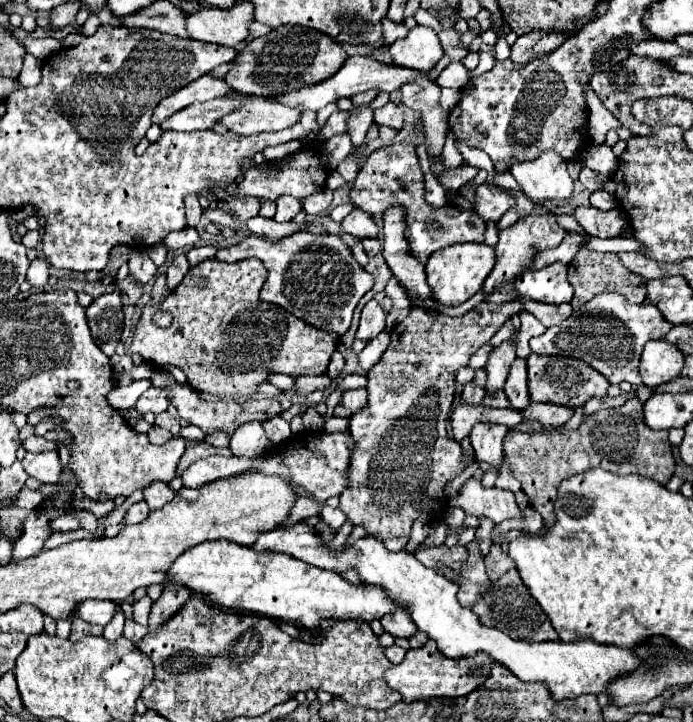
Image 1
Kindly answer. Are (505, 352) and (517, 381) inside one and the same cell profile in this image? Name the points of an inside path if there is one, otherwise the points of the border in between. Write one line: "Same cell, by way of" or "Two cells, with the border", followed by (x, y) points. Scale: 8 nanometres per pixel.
Two cells, with the border (503, 390), (505, 381), (507, 380), (507, 377), (509, 376), (511, 370), (511, 365), (513, 365), (516, 358)

